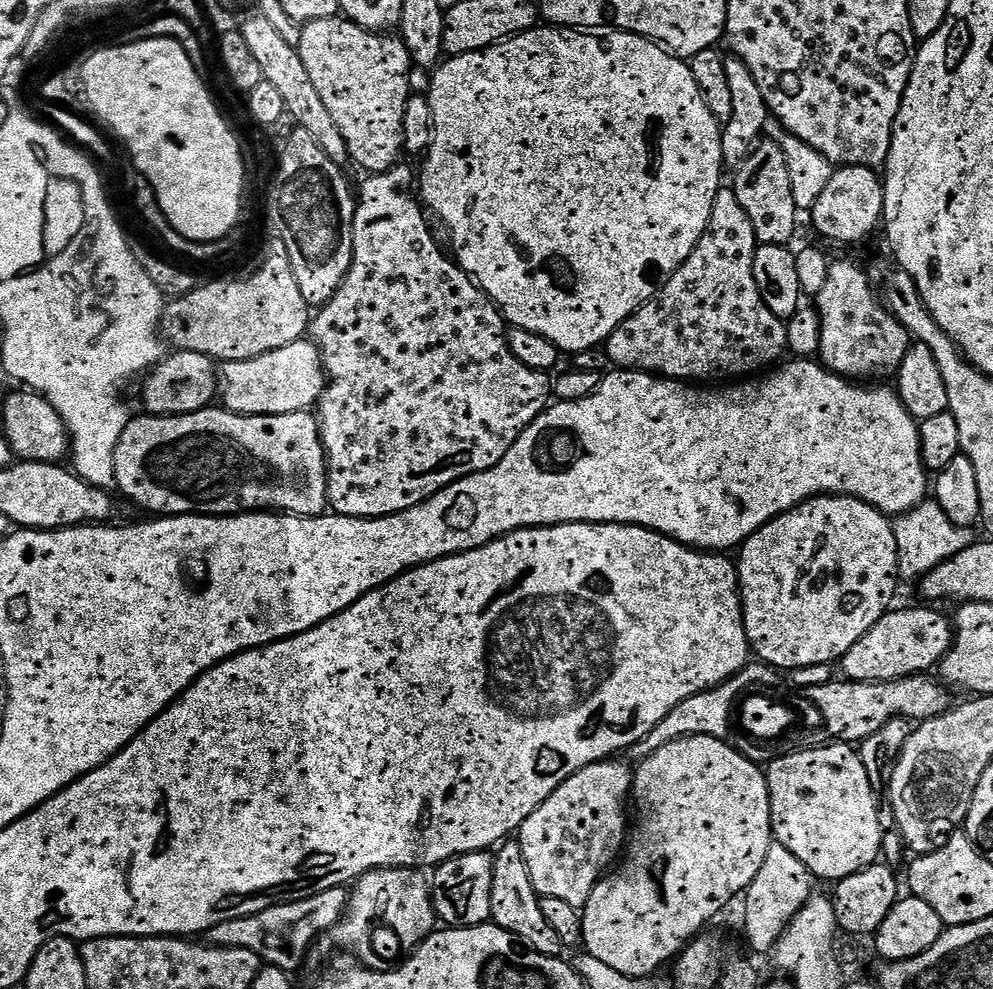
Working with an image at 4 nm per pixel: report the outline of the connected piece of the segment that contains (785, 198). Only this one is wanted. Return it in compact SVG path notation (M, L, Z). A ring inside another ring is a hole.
M765 139L757 144L755 152L739 165L734 181L736 197L742 202L742 210L750 214L750 222L756 231L760 244L791 245L796 236L796 215L794 186L790 186L790 170L786 166L786 154L773 140Z

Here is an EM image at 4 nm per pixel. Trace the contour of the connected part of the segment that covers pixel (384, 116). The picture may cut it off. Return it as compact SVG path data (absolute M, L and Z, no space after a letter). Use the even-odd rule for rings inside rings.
M347 18L315 20L299 29L298 47L302 62L306 62L306 70L310 70L310 78L314 78L314 86L322 94L322 102L330 110L334 122L338 122L338 130L342 130L342 138L346 138L346 146L351 163L361 164L365 173L389 172L397 167L399 156L404 152L404 115L408 110L408 102L413 95L412 54L403 39L392 37L392 34L370 32L360 28Z

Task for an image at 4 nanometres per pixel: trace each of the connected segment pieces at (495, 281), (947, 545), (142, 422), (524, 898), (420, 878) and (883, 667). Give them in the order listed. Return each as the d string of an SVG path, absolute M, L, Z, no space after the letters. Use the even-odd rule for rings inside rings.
M537 26L531 32L492 44L483 52L464 52L461 56L445 59L434 75L432 92L427 93L434 110L434 138L423 157L424 169L418 172L418 192L420 188L419 195L430 212L432 207L431 215L436 215L448 227L456 247L456 263L496 303L512 328L542 334L542 338L554 342L564 354L600 348L639 308L657 295L657 285L652 285L648 277L652 268L671 274L688 261L708 230L716 195L722 187L720 175L726 169L722 125L710 114L710 106L706 106L691 63L673 56L655 40L647 40L633 32L612 30L607 34L593 34L588 30Z
M932 498L925 499L921 507L895 517L892 529L898 546L900 574L905 581L923 580L926 574L930 574L930 570L950 562L974 543L973 529L952 522L950 514L946 514L946 510L942 510L942 506Z
M209 406L181 416L139 415L129 419L114 450L116 488L157 517L238 516L265 510L290 516L322 516L329 511L324 438L320 421L311 411L243 416L223 406Z
M508 842L499 849L499 852L500 856L495 857L492 920L499 928L504 928L506 931L519 936L535 952L541 952L547 956L560 956L562 941L559 934L554 930L554 926L550 926L546 914L542 912L540 905L542 897L537 892L530 876L523 849L520 848L519 843Z
M375 868L355 881L348 911L332 929L330 939L340 948L349 948L352 951L349 953L359 957L367 967L383 969L411 956L420 943L432 935L437 924L432 885L423 871L415 868Z
M897 607L885 612L883 618L842 657L844 672L848 675L845 677L858 684L881 684L931 673L952 649L954 628L949 617L947 620L942 613L935 612L932 609L935 607L924 607L928 608Z

